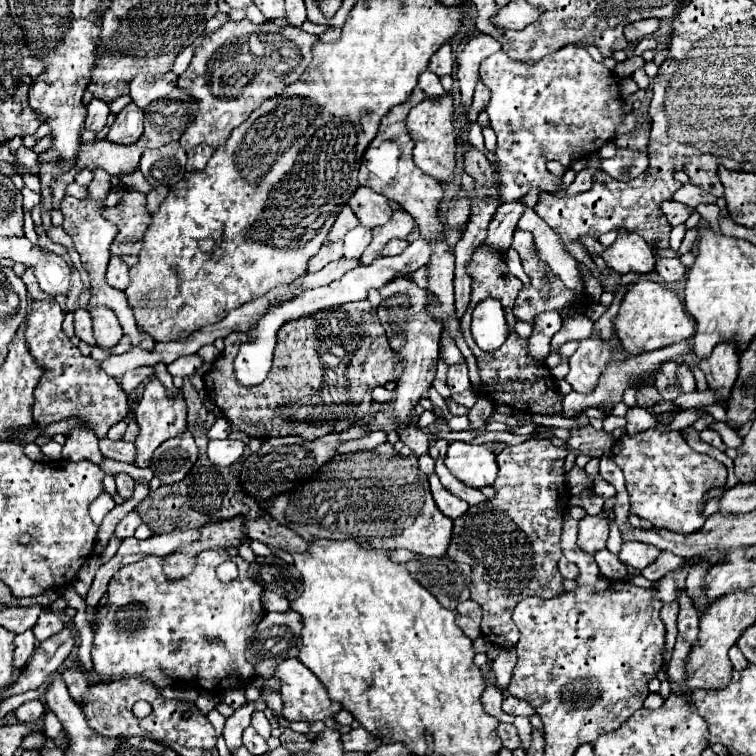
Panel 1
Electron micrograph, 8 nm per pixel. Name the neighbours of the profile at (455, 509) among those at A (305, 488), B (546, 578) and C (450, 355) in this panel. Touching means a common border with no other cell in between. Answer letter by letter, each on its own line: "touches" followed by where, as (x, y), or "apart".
A: touches (435, 503)
B: touches (463, 513)
C: apart

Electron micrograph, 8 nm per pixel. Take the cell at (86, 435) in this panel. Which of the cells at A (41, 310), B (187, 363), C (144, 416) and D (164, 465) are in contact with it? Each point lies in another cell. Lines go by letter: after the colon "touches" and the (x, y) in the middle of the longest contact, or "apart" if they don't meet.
A: touches (92, 430)
B: apart
C: apart
D: apart

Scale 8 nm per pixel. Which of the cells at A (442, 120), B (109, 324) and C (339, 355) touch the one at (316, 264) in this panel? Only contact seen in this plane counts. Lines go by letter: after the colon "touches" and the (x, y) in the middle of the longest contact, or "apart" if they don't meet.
A: apart
B: apart
C: apart

